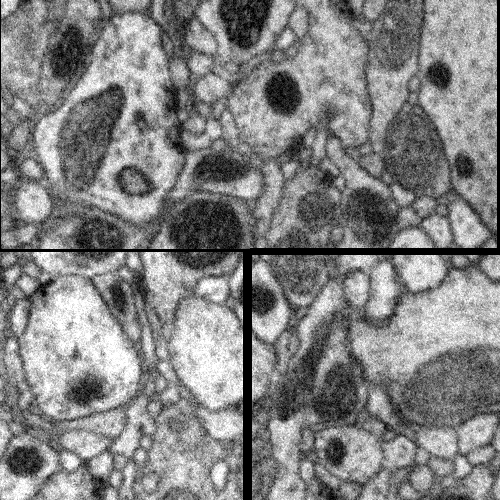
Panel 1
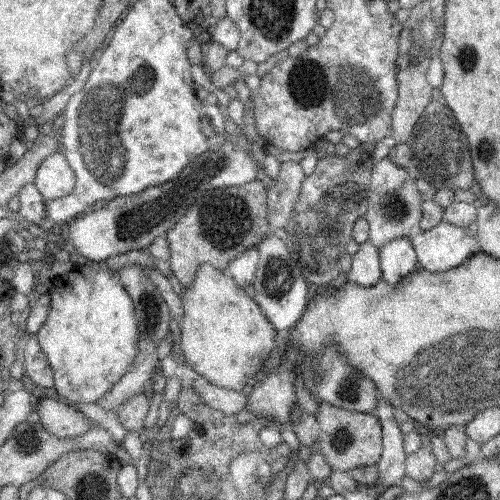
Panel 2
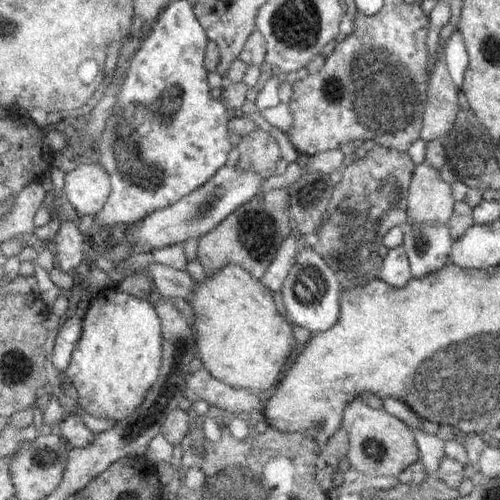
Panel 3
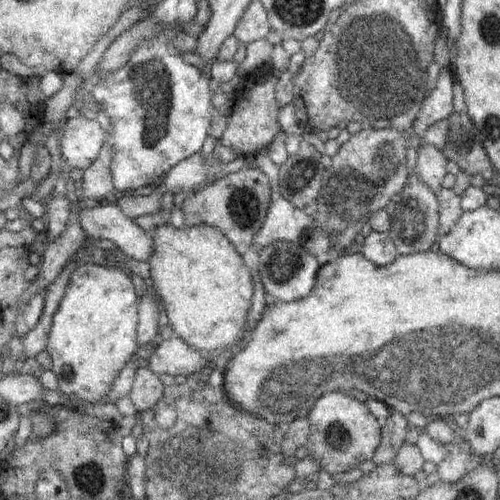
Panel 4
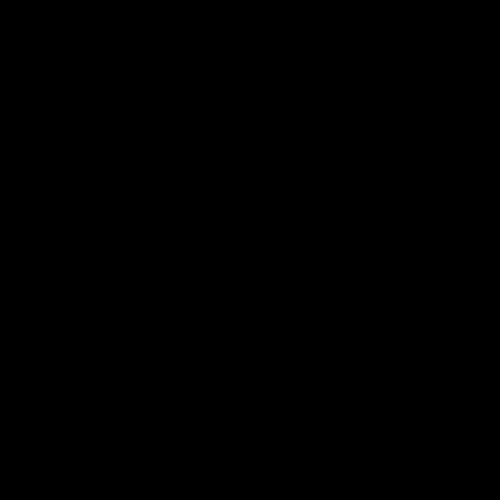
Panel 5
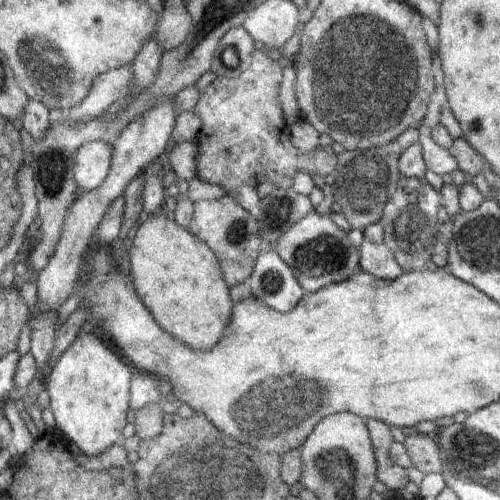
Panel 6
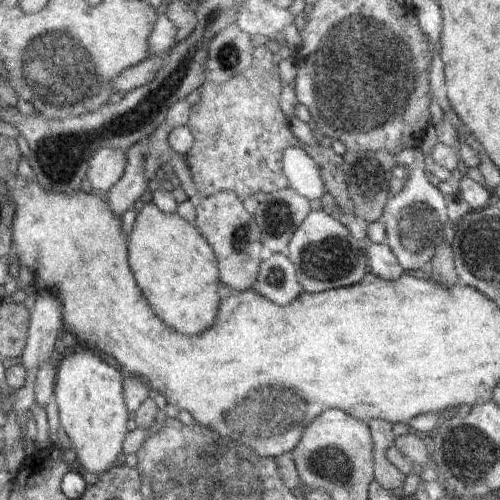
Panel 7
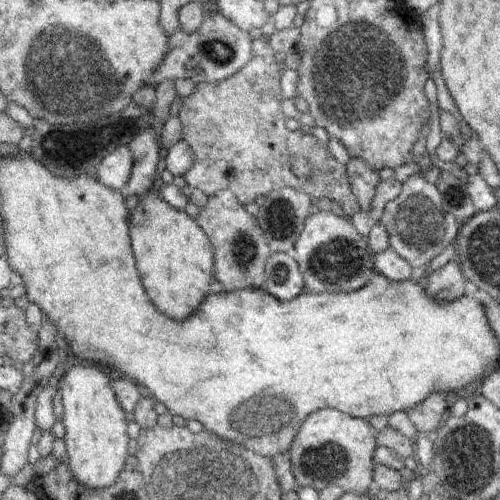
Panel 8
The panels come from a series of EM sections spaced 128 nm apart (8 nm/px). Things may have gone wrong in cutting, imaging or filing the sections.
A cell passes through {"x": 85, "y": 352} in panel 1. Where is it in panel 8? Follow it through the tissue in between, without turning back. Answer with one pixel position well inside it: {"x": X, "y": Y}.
{"x": 95, "y": 428}

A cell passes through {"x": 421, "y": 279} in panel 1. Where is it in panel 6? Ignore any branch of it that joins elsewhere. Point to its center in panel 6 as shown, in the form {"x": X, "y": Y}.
{"x": 486, "y": 249}

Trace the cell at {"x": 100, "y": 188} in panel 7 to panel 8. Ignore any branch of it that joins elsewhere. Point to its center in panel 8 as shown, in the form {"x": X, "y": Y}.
{"x": 115, "y": 170}

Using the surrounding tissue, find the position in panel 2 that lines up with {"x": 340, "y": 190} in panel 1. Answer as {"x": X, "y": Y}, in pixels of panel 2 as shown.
{"x": 360, "y": 182}

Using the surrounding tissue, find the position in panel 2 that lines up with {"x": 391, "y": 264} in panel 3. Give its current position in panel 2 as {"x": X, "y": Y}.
{"x": 363, "y": 261}

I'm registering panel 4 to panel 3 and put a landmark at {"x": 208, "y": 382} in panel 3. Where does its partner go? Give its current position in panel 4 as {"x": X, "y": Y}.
{"x": 179, "y": 348}

